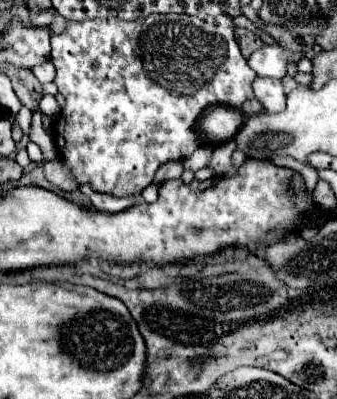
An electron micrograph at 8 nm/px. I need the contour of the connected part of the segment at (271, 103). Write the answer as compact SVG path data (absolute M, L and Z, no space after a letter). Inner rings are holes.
M257 77L253 81L253 91L255 97L261 101L261 105L265 107L265 111L279 113L285 109L285 91L281 81L269 77Z

